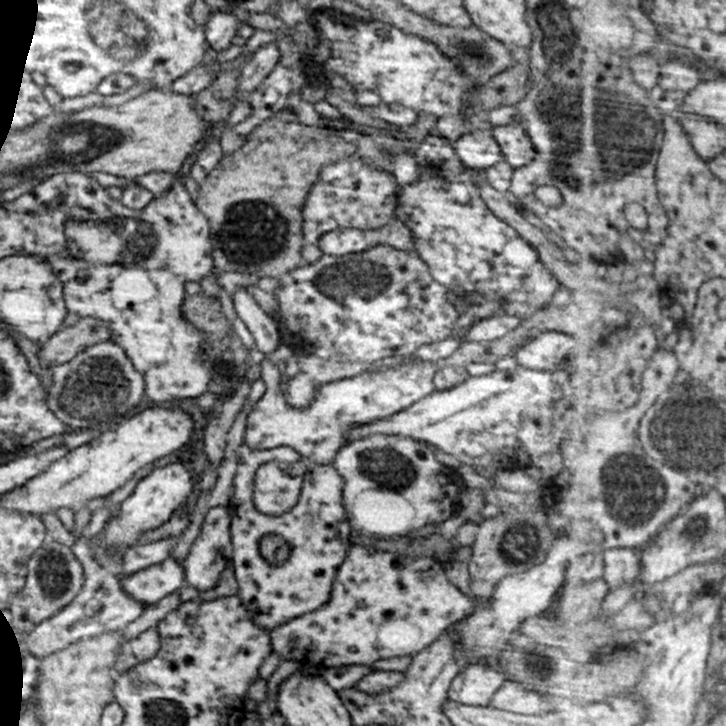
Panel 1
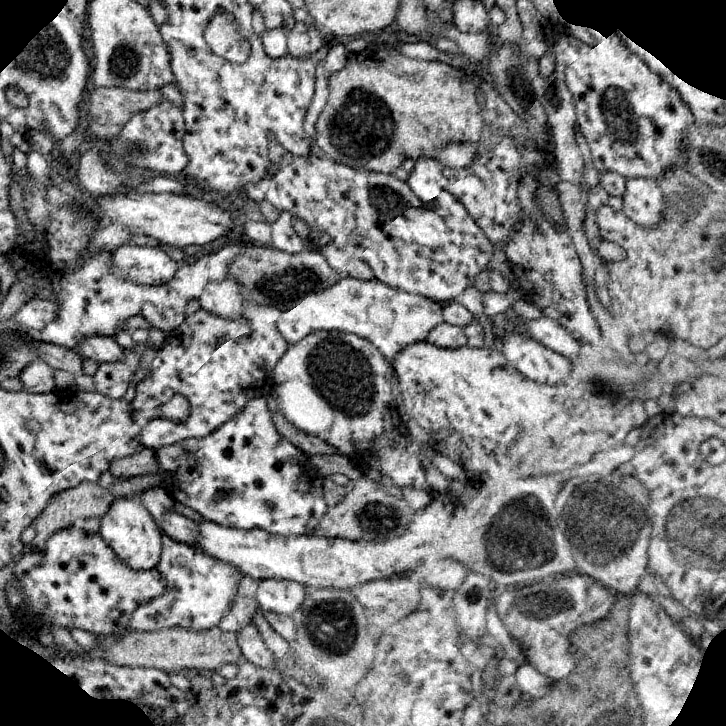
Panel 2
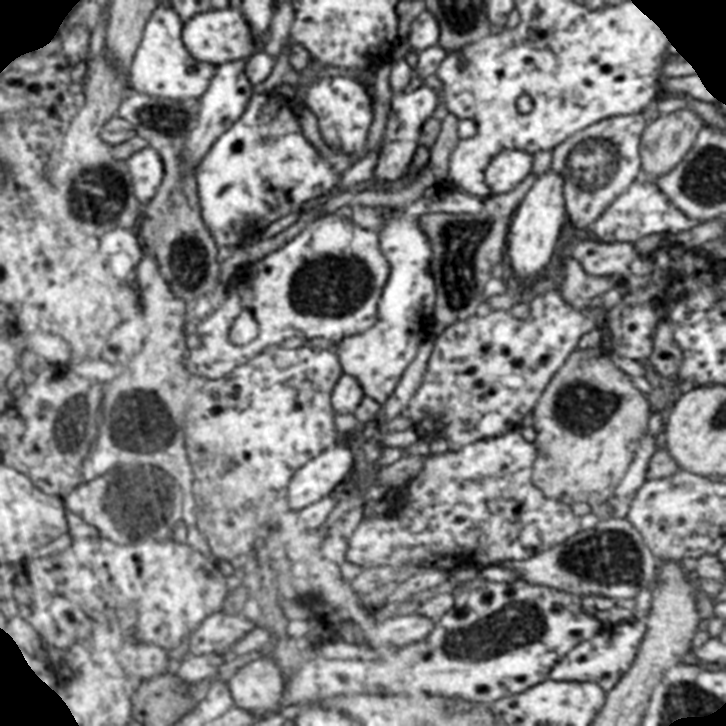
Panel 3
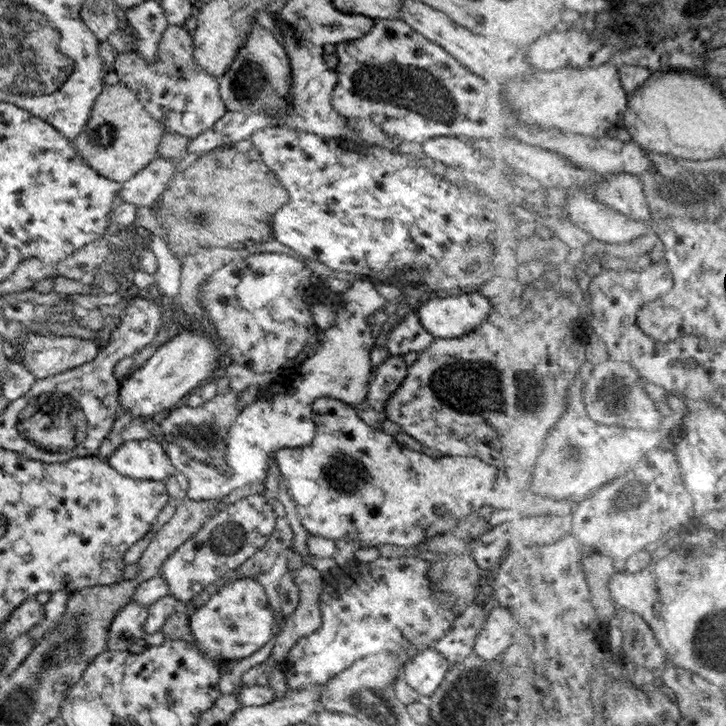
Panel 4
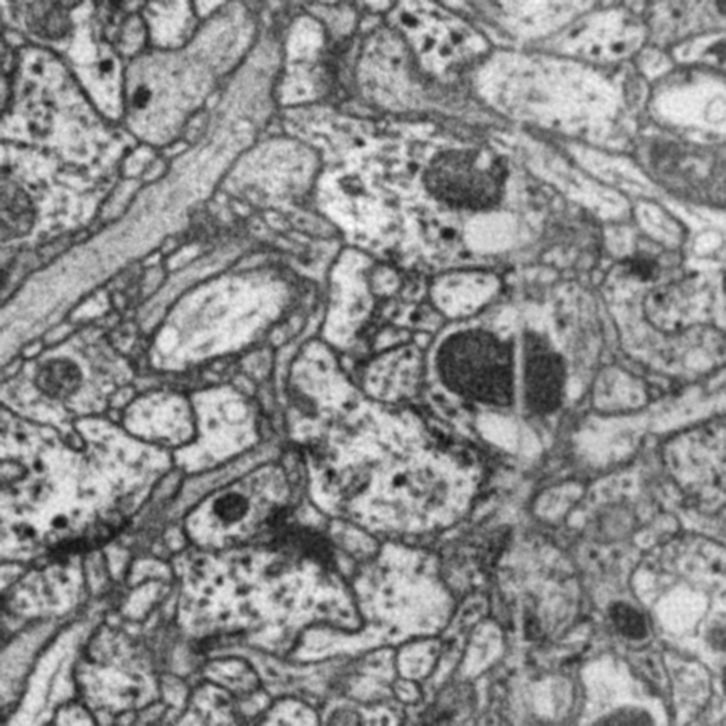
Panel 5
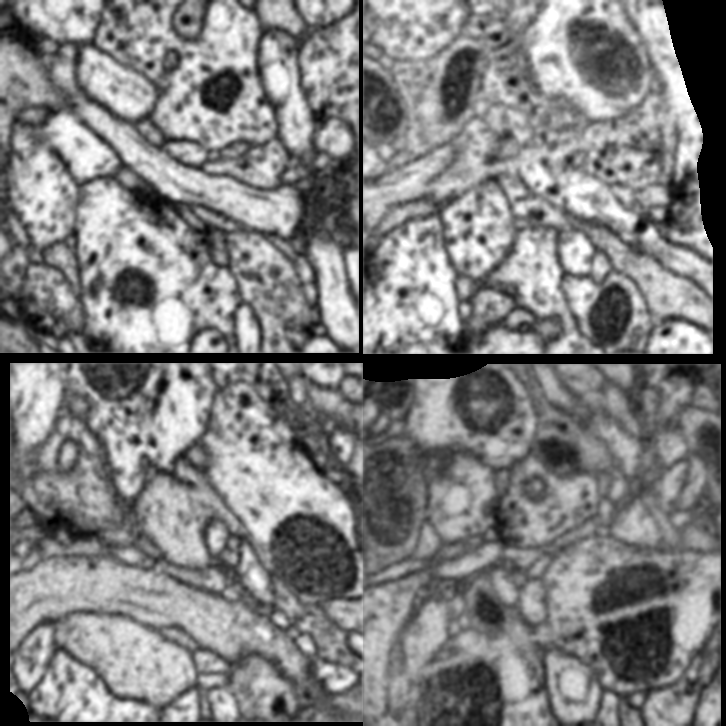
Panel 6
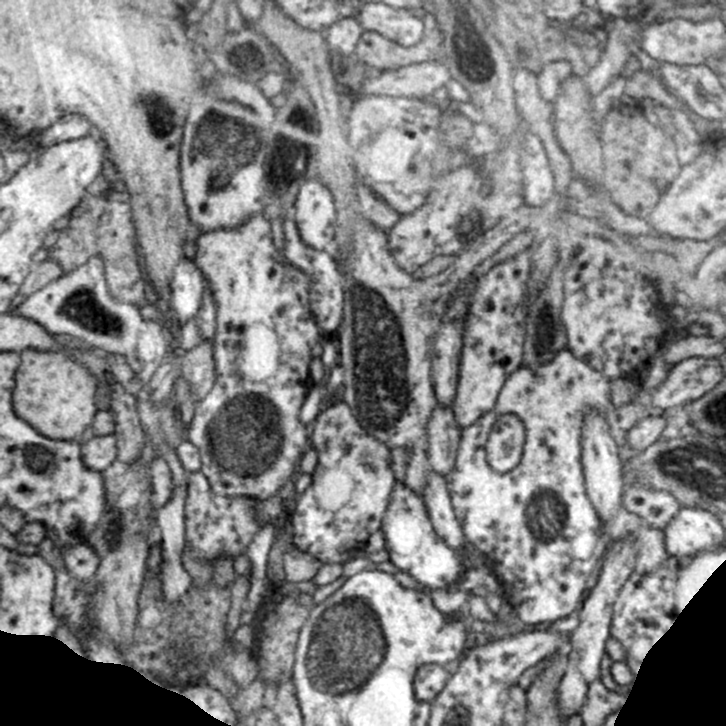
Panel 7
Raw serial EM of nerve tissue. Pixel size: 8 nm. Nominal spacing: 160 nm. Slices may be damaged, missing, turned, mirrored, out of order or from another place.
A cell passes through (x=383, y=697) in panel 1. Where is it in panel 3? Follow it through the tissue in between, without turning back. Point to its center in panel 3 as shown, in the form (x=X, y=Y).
(x=162, y=66)

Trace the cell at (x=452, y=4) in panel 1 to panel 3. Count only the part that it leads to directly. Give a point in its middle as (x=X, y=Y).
(x=606, y=657)

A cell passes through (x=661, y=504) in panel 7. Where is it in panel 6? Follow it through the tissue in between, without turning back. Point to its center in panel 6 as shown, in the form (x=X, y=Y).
(x=613, y=313)

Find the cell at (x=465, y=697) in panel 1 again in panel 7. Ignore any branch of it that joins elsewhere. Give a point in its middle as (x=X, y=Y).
(x=687, y=380)

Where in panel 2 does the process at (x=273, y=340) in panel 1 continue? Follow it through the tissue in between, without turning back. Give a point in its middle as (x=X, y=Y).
(x=387, y=318)

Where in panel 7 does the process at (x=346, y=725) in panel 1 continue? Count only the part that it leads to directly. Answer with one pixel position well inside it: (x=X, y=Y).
(x=693, y=531)

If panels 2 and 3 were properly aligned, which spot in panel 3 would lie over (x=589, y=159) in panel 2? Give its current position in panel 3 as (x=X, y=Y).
(x=487, y=581)

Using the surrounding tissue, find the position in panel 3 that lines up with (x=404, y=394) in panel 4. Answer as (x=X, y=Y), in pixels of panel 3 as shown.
(x=318, y=386)

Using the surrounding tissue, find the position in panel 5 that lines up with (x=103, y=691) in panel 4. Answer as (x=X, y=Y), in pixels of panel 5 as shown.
(x=97, y=653)

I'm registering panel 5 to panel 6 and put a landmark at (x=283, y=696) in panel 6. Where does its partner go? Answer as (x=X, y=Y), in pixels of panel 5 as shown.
(x=106, y=224)

